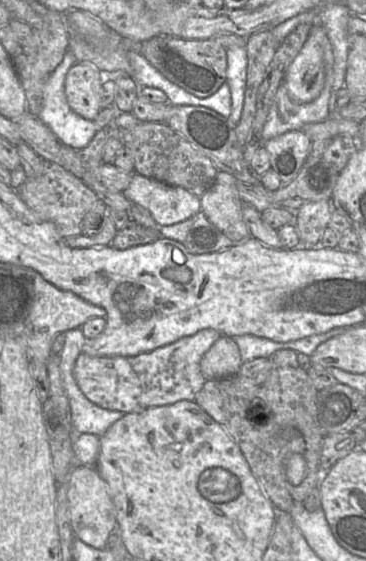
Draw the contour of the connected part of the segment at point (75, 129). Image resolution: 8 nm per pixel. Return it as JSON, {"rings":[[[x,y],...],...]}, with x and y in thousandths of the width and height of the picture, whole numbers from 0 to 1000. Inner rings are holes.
{"rings":[[[183,89],[167,112],[123,148],[117,187],[101,209],[175,258],[224,267],[251,251],[268,232],[254,214],[238,214],[208,203],[180,175],[180,134],[208,112],[202,96]]]}

